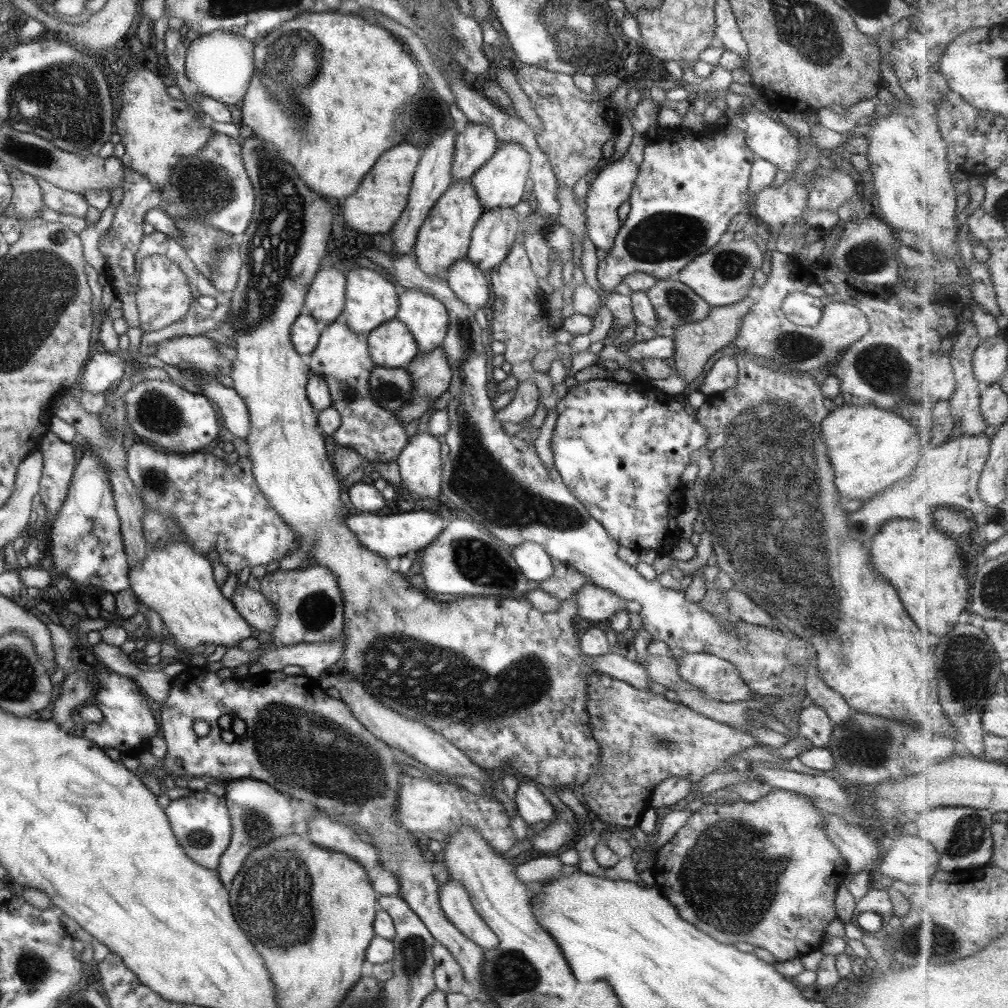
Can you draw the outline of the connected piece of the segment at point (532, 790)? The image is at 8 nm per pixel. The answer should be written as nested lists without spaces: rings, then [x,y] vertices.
[[[520,779],[515,791],[516,814],[531,829],[555,822],[553,807],[533,783]]]

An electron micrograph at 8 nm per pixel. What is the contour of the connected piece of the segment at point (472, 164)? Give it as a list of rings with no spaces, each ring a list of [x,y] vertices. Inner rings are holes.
[[[467,123],[454,136],[451,183],[470,178],[495,152],[495,134],[485,126]]]

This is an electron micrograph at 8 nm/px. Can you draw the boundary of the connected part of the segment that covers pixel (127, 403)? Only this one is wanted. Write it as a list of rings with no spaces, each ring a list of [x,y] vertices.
[[[159,379],[144,380],[132,384],[123,394],[124,419],[131,430],[141,438],[147,438],[153,446],[173,450],[181,454],[195,453],[217,437],[217,416],[209,401],[198,393]]]

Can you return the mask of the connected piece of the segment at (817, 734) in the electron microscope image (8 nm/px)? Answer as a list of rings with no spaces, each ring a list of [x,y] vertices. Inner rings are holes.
[[[805,702],[805,708],[798,712],[798,732],[803,738],[807,738],[813,747],[826,748],[831,734],[831,722],[821,708],[813,703]]]

